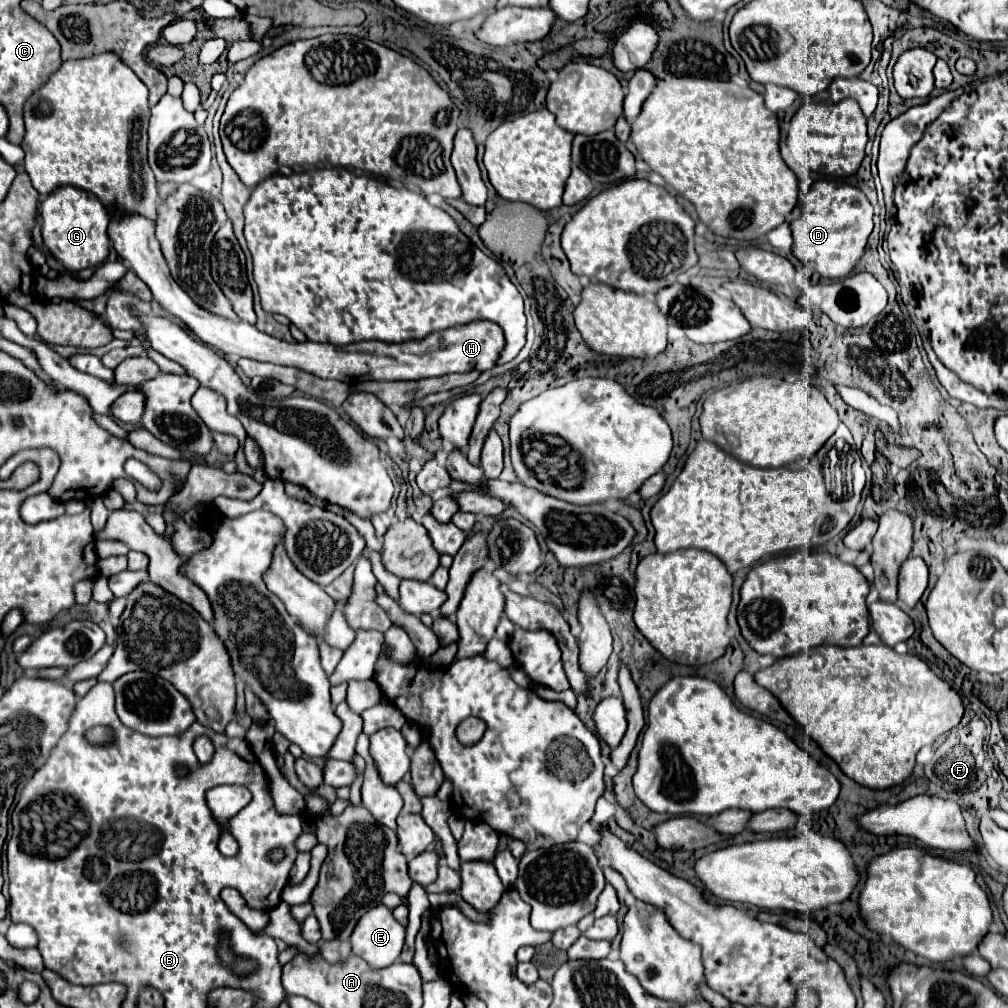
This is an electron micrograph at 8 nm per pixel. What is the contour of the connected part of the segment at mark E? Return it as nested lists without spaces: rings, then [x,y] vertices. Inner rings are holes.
[[[377,904],[359,918],[349,940],[353,954],[363,958],[371,968],[387,968],[401,954],[405,926],[393,918],[387,906]]]

